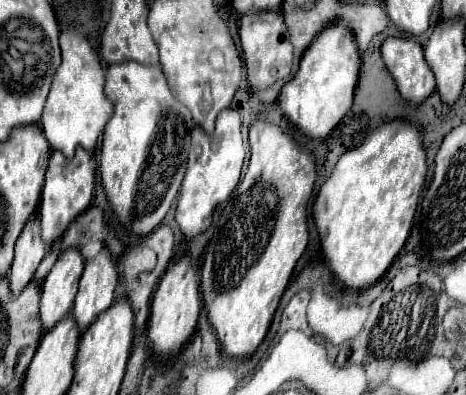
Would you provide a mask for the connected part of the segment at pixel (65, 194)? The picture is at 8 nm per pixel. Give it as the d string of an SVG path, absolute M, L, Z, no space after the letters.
M78 148L74 158L66 158L60 150L54 150L50 156L50 164L46 170L46 184L40 200L40 222L42 222L42 238L46 244L52 244L56 238L64 234L72 218L84 212L94 196L94 160L92 154L84 148Z

